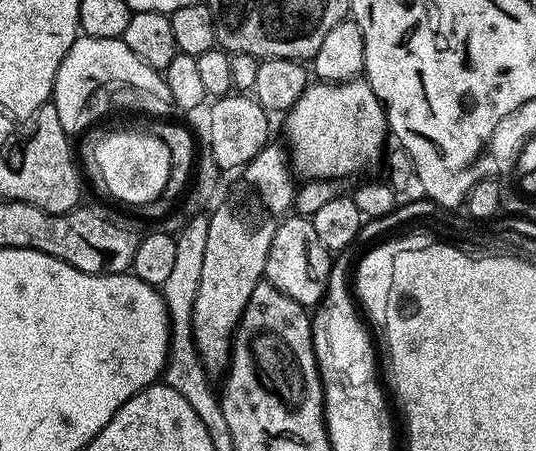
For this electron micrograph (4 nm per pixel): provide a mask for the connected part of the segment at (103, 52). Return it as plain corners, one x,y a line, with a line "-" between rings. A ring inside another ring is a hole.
80,35
65,54
55,75
53,103
63,128
83,130
88,127
83,116
79,116
79,108
89,106
91,92
95,92
95,88
99,88
103,80
131,80
131,84
153,90
153,94
162,94
165,91
165,80
160,69
151,68
144,60
137,58
137,54
133,54
133,50
129,50
129,46
125,46
121,38
114,40

